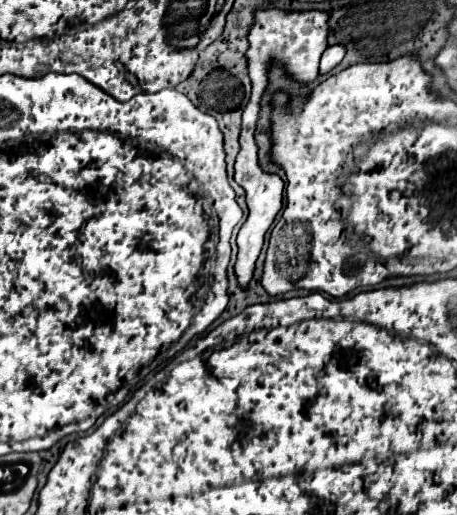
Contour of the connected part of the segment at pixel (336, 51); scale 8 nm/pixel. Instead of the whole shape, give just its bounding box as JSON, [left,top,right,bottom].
[319,44,345,74]

